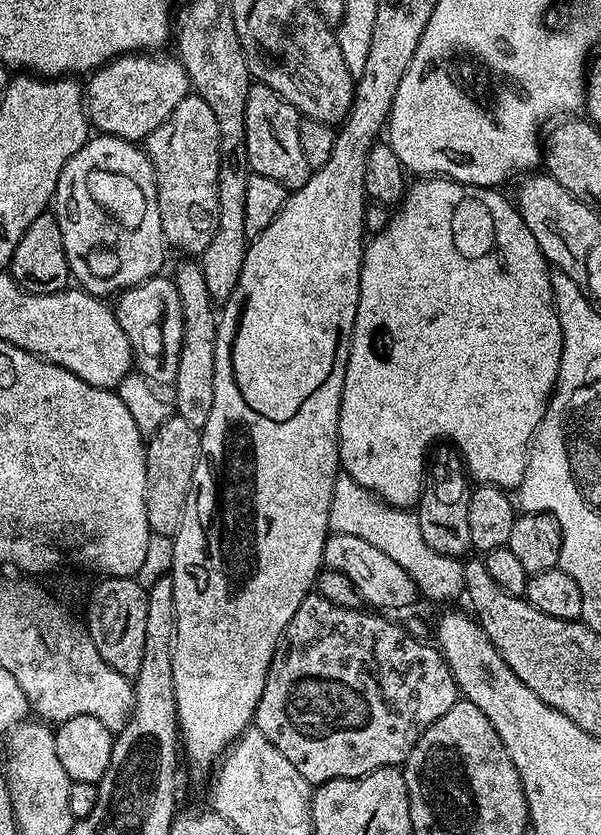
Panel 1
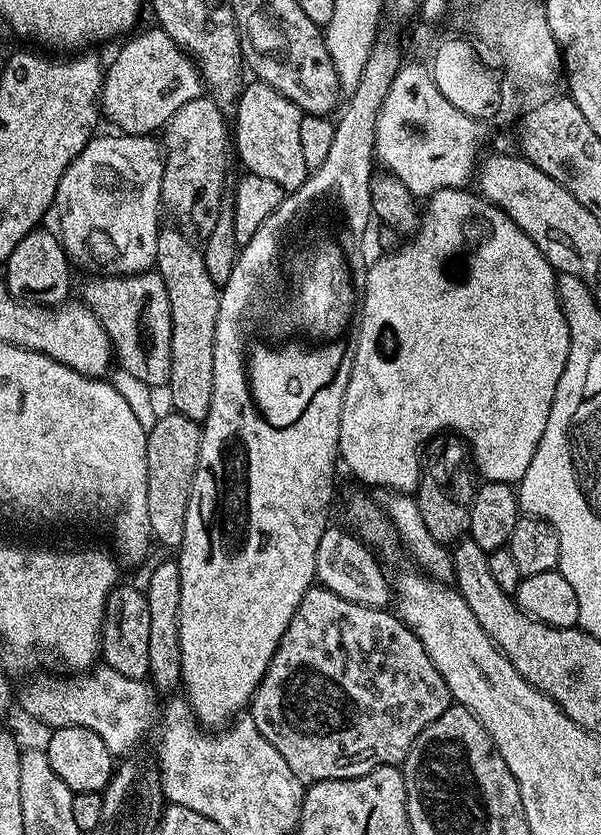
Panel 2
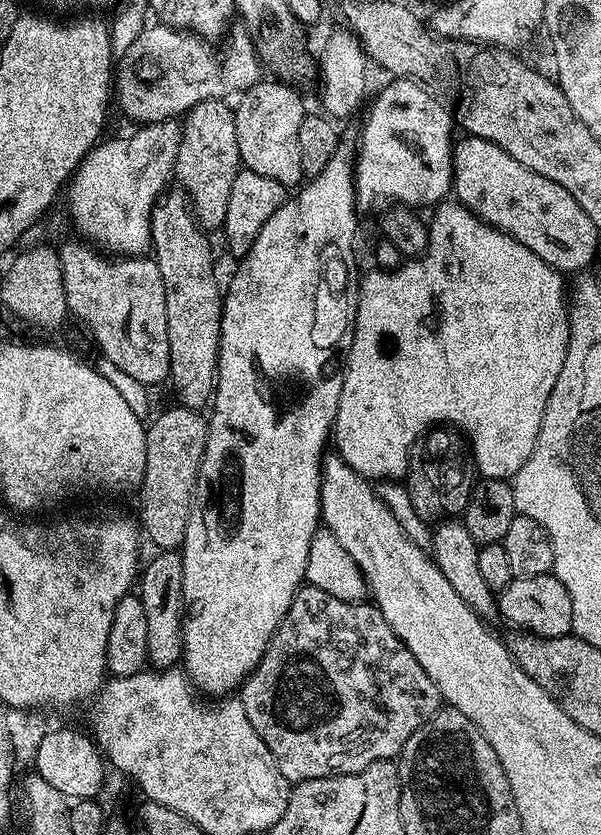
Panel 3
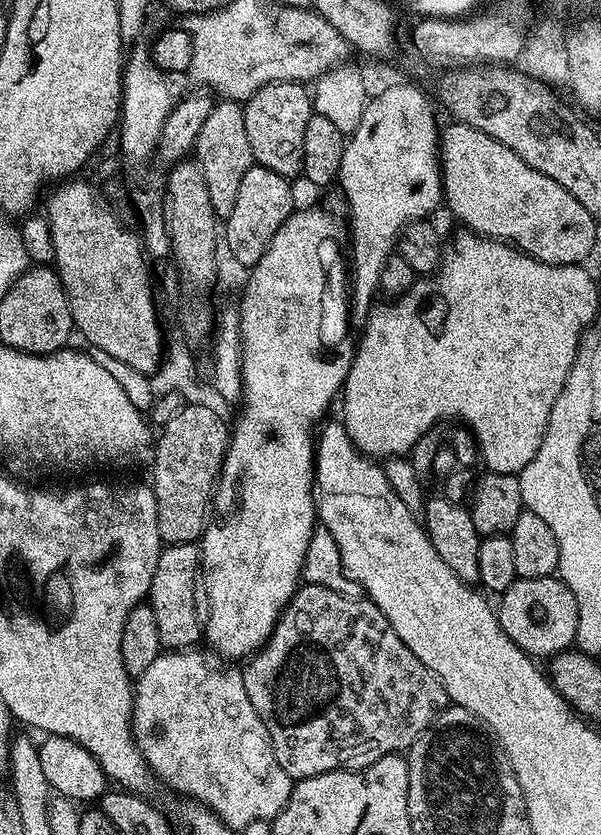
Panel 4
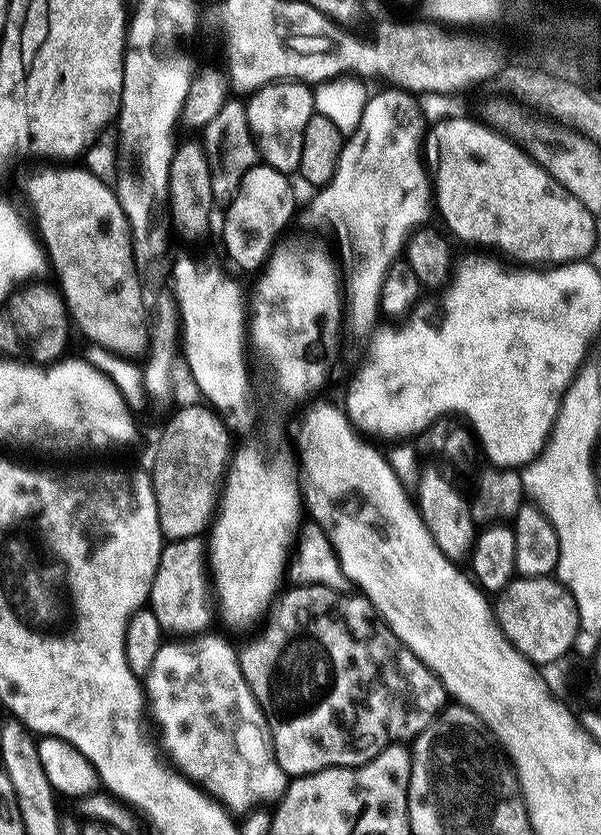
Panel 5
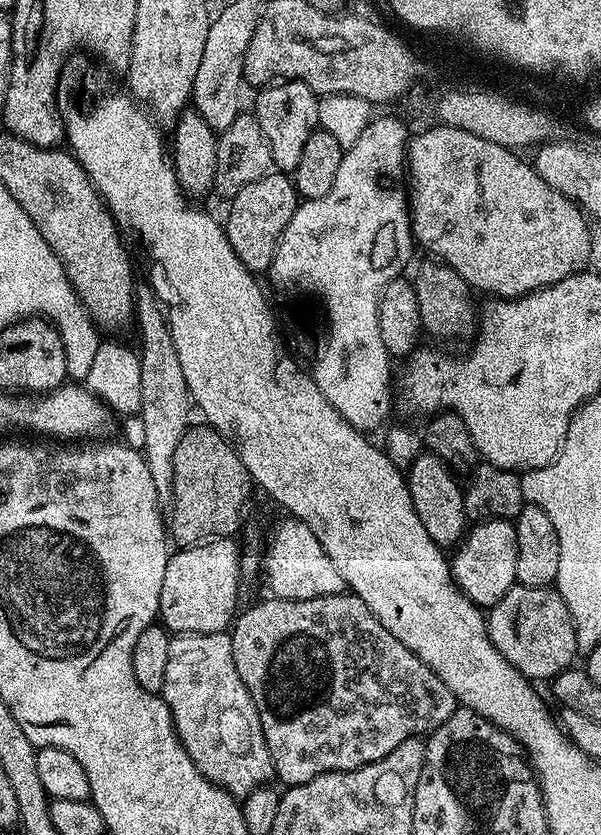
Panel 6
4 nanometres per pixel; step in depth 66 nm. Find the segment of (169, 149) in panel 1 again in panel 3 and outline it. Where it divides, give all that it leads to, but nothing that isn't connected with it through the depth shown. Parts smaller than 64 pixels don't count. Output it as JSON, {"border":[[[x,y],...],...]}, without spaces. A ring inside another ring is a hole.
{"border":[[[207,100],[194,106],[191,112],[187,113],[186,121],[182,126],[180,150],[174,169],[175,179],[177,181],[180,179],[179,187],[194,201],[194,212],[199,223],[208,230],[219,229],[223,225],[226,218],[226,206],[230,202],[230,186],[234,186],[234,178],[242,171],[236,113],[226,105],[224,100]]]}

